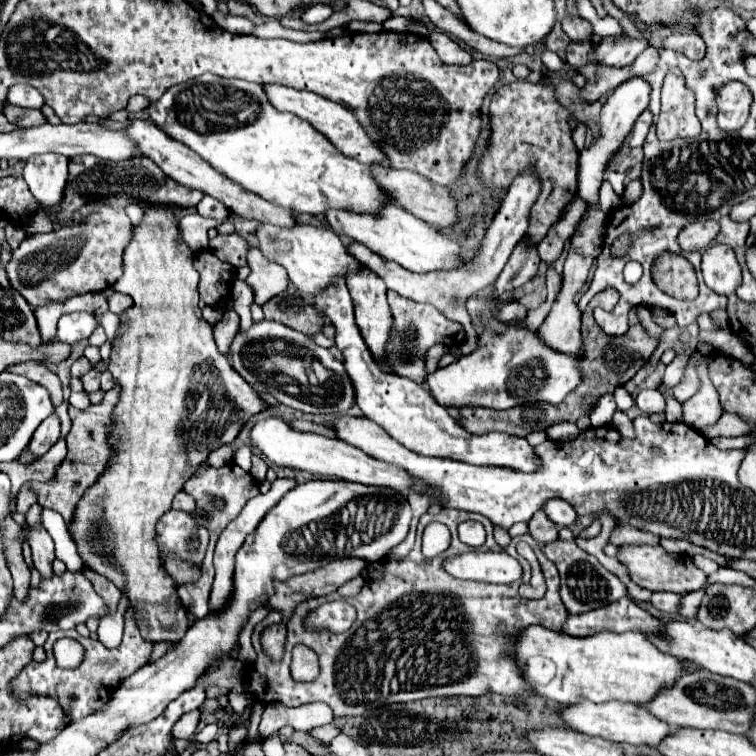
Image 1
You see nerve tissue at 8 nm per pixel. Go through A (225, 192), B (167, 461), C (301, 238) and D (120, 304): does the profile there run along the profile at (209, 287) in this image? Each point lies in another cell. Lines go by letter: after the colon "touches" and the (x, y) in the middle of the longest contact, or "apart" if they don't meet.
A: apart
B: touches (199, 276)
C: apart
D: apart

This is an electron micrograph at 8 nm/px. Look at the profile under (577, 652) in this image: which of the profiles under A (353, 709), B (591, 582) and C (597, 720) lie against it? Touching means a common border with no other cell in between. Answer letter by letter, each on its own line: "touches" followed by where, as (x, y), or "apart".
A: touches (515, 651)
B: apart
C: touches (605, 701)

